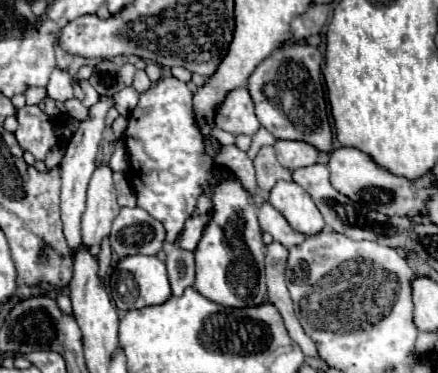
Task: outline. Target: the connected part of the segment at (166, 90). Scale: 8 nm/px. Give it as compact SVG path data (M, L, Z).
M161 78L141 94L125 130L125 146L131 162L129 180L137 196L137 206L163 222L169 242L177 240L185 220L195 212L197 198L207 188L213 170L213 160L209 156L205 168L205 142L191 116L191 108L191 92L185 82Z

